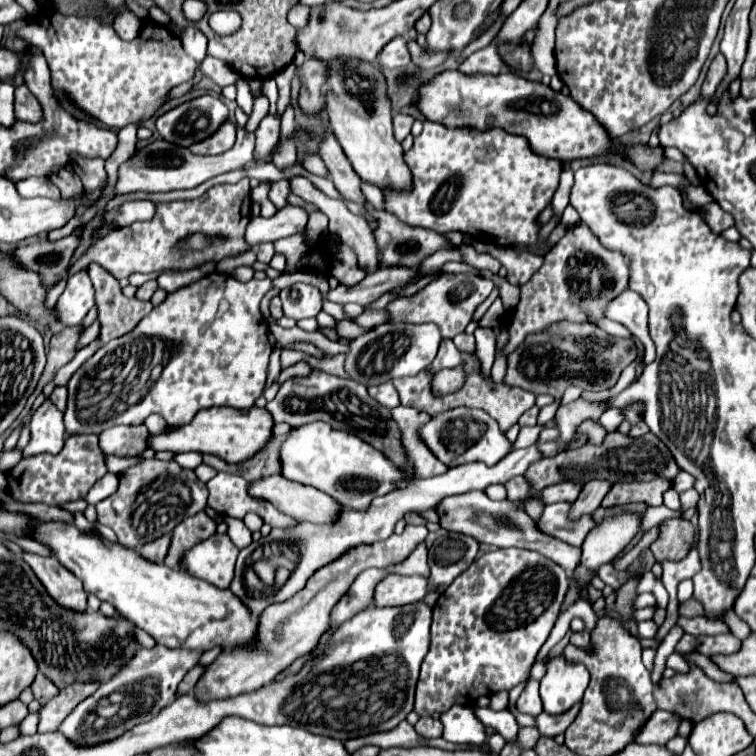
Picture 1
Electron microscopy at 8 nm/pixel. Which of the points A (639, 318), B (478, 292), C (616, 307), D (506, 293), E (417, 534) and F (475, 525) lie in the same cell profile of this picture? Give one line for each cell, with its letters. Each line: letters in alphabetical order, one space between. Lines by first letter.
A C
B
D
E
F

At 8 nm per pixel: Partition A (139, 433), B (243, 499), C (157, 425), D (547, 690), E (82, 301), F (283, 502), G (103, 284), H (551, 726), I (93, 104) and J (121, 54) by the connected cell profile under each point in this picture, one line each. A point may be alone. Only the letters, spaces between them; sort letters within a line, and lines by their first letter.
A
B
C
D
E
F
G
H
I J

